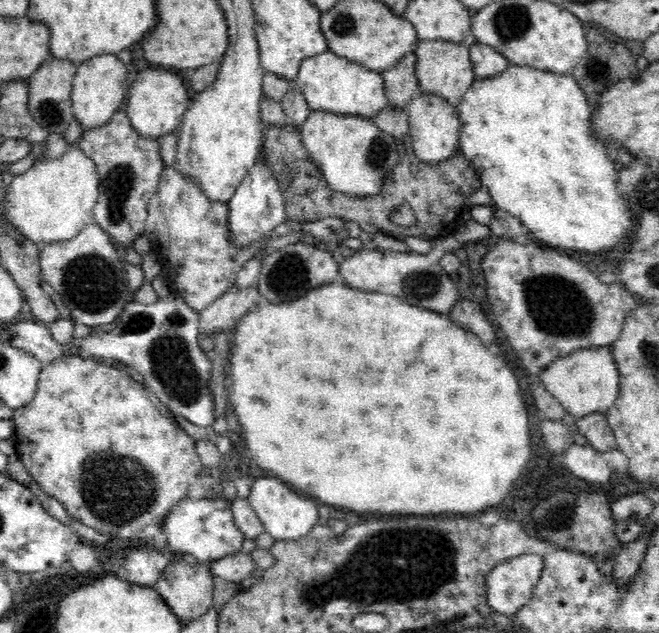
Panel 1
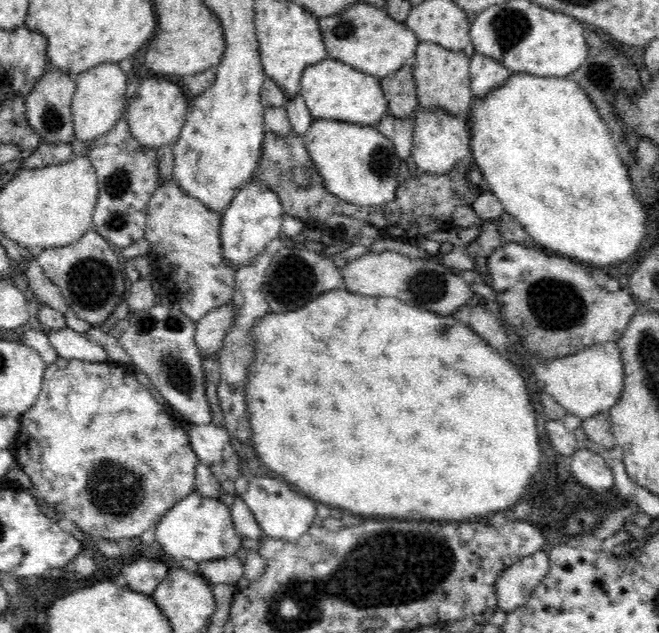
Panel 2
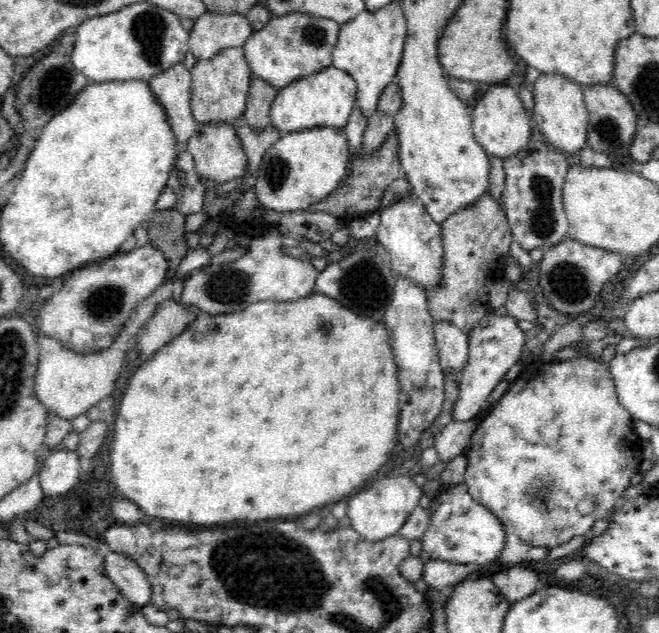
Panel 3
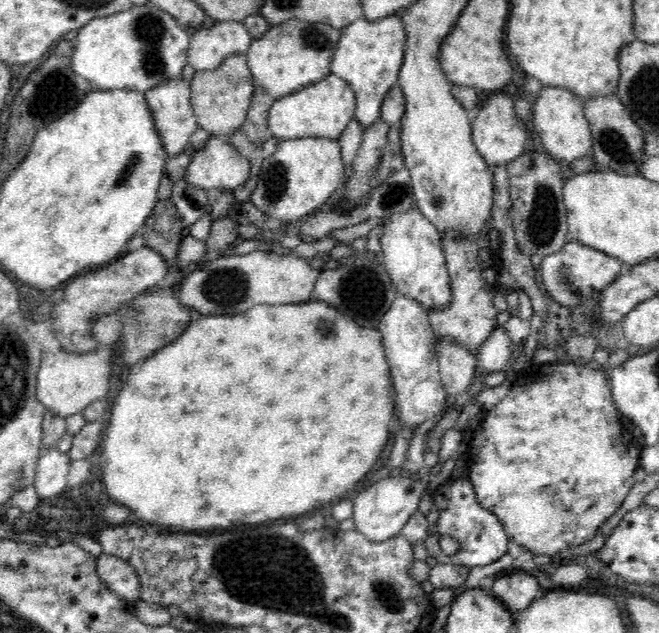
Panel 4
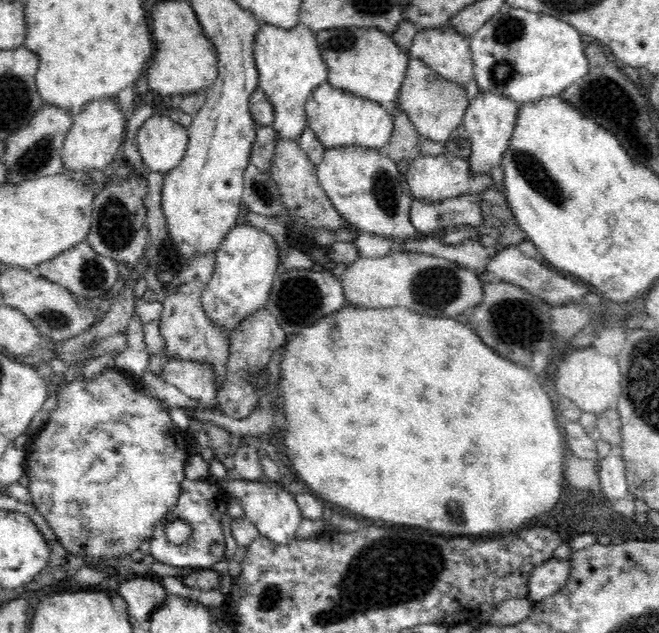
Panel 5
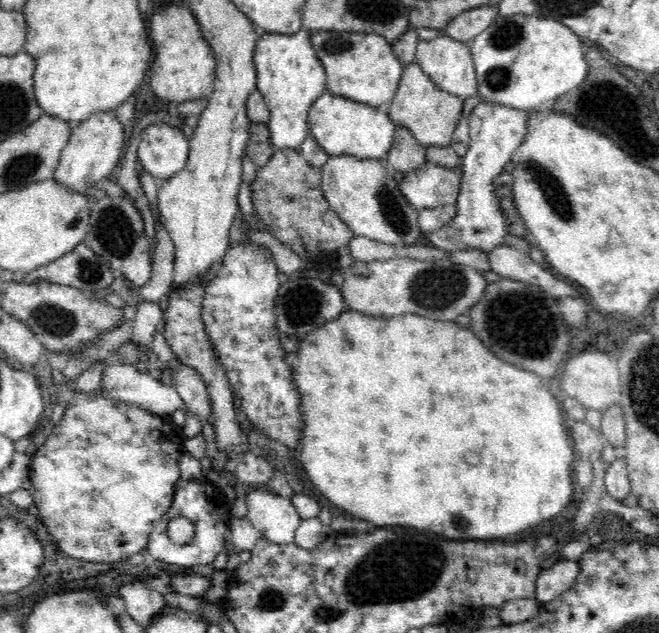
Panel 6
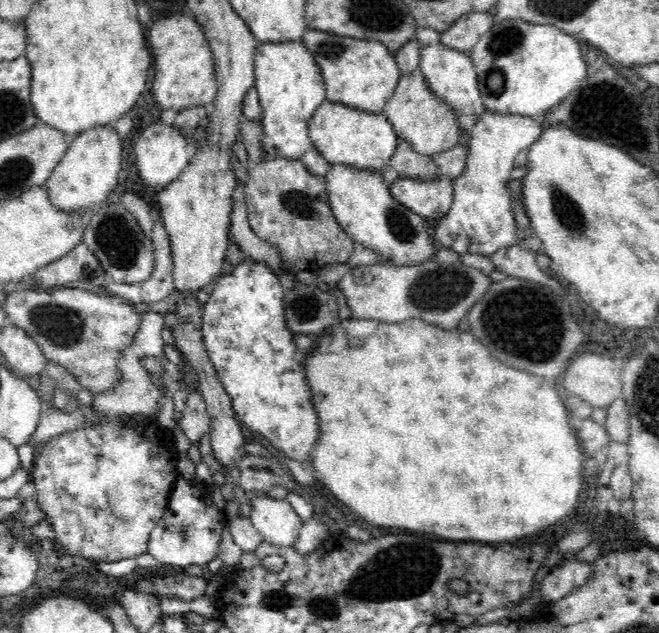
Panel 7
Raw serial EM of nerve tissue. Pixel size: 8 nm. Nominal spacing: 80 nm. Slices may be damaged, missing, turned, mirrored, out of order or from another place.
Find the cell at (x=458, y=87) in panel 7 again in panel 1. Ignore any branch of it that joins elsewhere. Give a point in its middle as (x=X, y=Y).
(x=436, y=13)

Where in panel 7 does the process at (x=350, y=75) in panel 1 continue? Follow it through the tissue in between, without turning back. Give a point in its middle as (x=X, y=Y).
(x=366, y=141)

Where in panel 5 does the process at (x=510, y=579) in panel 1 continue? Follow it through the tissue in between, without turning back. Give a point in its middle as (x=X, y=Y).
(x=550, y=577)

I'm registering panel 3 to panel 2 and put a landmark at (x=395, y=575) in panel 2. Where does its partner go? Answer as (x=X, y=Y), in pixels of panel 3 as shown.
(x=263, y=575)

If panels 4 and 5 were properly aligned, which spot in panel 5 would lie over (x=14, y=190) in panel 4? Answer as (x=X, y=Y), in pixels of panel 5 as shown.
(x=644, y=190)

